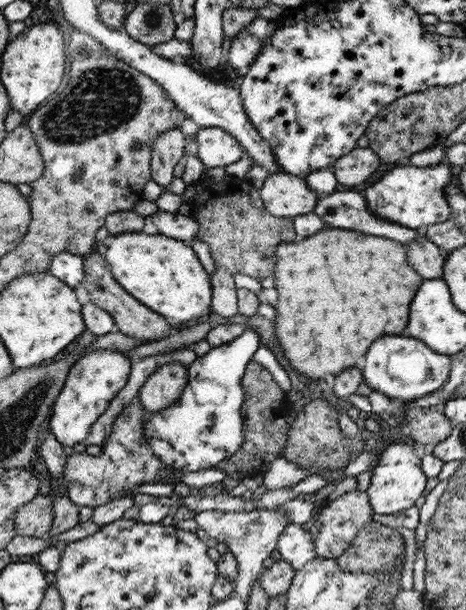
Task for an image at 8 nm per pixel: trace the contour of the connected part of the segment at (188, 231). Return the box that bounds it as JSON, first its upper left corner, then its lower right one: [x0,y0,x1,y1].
[151,210,199,241]

